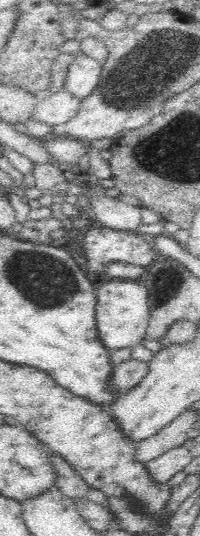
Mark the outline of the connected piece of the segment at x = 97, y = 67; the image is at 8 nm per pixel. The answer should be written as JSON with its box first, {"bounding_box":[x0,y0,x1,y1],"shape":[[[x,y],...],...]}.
{"bounding_box":[64,50,103,102],"shape":[[[82,50],[74,53],[75,57],[69,64],[64,88],[82,102],[99,83],[103,65]]]}

